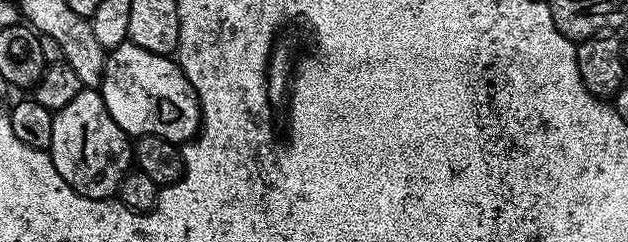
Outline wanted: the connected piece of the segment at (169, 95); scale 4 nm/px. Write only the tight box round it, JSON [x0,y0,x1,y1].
[101,42,201,142]

